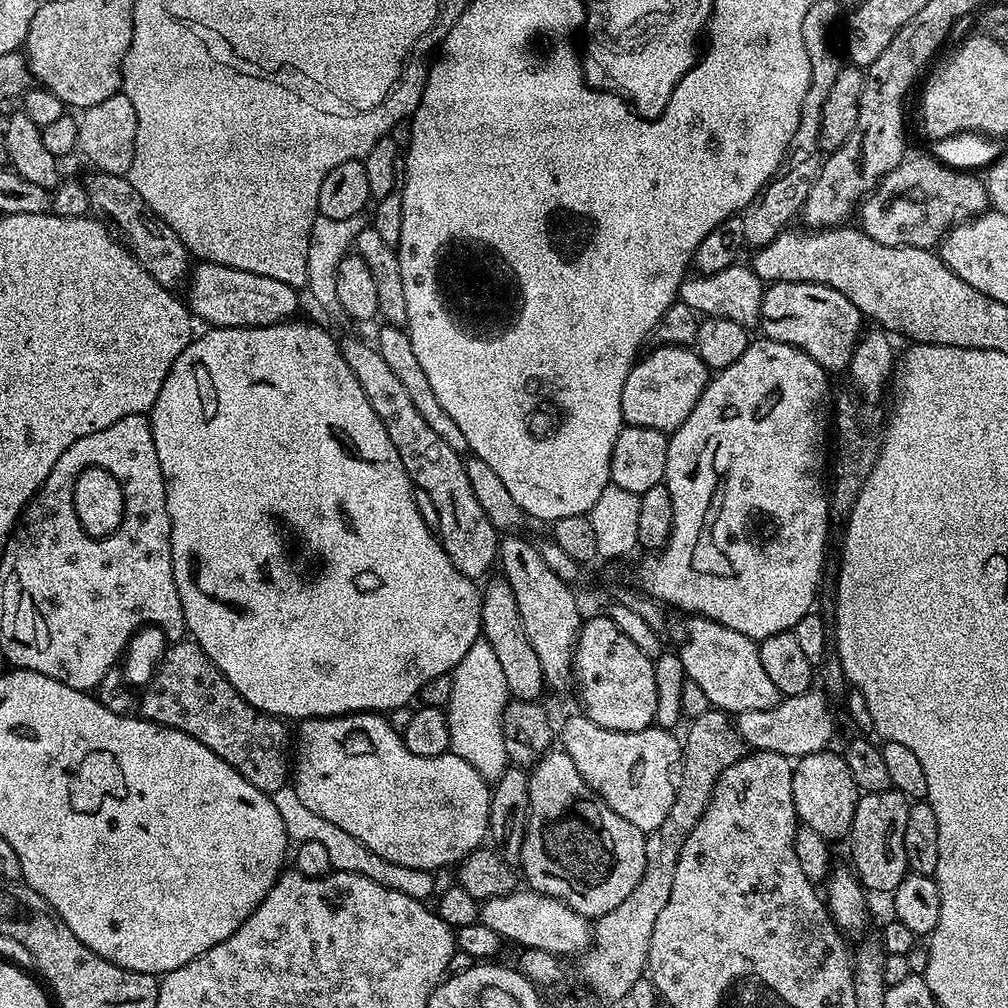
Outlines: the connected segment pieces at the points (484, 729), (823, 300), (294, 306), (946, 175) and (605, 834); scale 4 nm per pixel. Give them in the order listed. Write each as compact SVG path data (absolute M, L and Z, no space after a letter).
M479 639L466 650L466 658L451 671L452 689L446 707L450 730L450 751L458 758L466 758L478 774L489 782L495 782L510 766L506 754L506 742L502 738L502 714L510 699L501 663L490 642Z
M777 280L764 289L758 328L764 331L761 333L767 339L789 344L810 354L814 362L835 374L839 368L840 371L847 369L856 341L862 335L860 323L860 311L850 298L846 298L846 294L838 294L838 290L821 284Z
M200 262L191 269L190 279L187 281L188 296L186 303L189 312L197 321L205 320L205 325L214 328L257 328L258 326L274 326L283 324L297 315L300 300L297 289L286 282L278 282L278 278L266 278L262 274L250 274L250 270L234 270L234 266L209 264Z
M931 154L909 155L894 170L890 170L890 174L884 176L873 192L869 192L864 197L858 208L859 227L867 236L874 238L874 242L882 242L886 246L935 249L948 229L979 216L989 207L990 201L985 181L978 176L971 171L960 171L950 165L944 165Z
M549 750L528 772L528 818L524 825L524 841L518 861L519 871L528 879L527 887L561 900L570 910L589 918L610 914L614 906L622 906L630 898L630 890L638 886L642 870L646 870L645 833L630 826L622 814L614 814L610 806L578 774L578 766L563 750Z

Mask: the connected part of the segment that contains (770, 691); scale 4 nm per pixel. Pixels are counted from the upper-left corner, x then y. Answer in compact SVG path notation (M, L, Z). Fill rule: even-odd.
M692 616L689 621L684 628L684 641L678 647L678 655L685 677L698 682L713 709L737 714L750 710L770 710L781 701L778 686L770 682L762 667L757 641L702 616Z

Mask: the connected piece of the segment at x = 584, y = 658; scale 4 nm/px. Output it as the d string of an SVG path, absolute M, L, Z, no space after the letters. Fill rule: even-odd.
M606 614L583 621L572 655L574 689L580 695L579 711L606 730L637 732L653 727L658 710L658 686L654 686L654 661L646 658Z

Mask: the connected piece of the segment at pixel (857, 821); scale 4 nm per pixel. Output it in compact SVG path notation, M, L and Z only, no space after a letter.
M866 792L857 799L852 819L852 864L856 879L869 893L895 892L898 882L908 875L906 862L906 814L909 799L901 792Z

